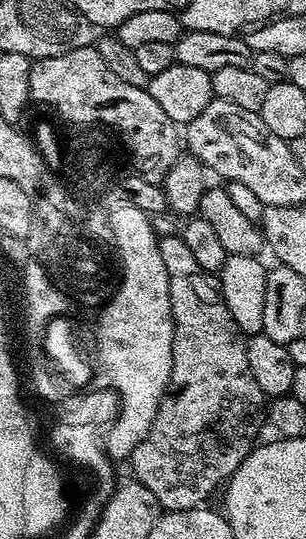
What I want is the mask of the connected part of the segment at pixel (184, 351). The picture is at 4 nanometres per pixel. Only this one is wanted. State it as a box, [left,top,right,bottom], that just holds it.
[128,234,267,511]

